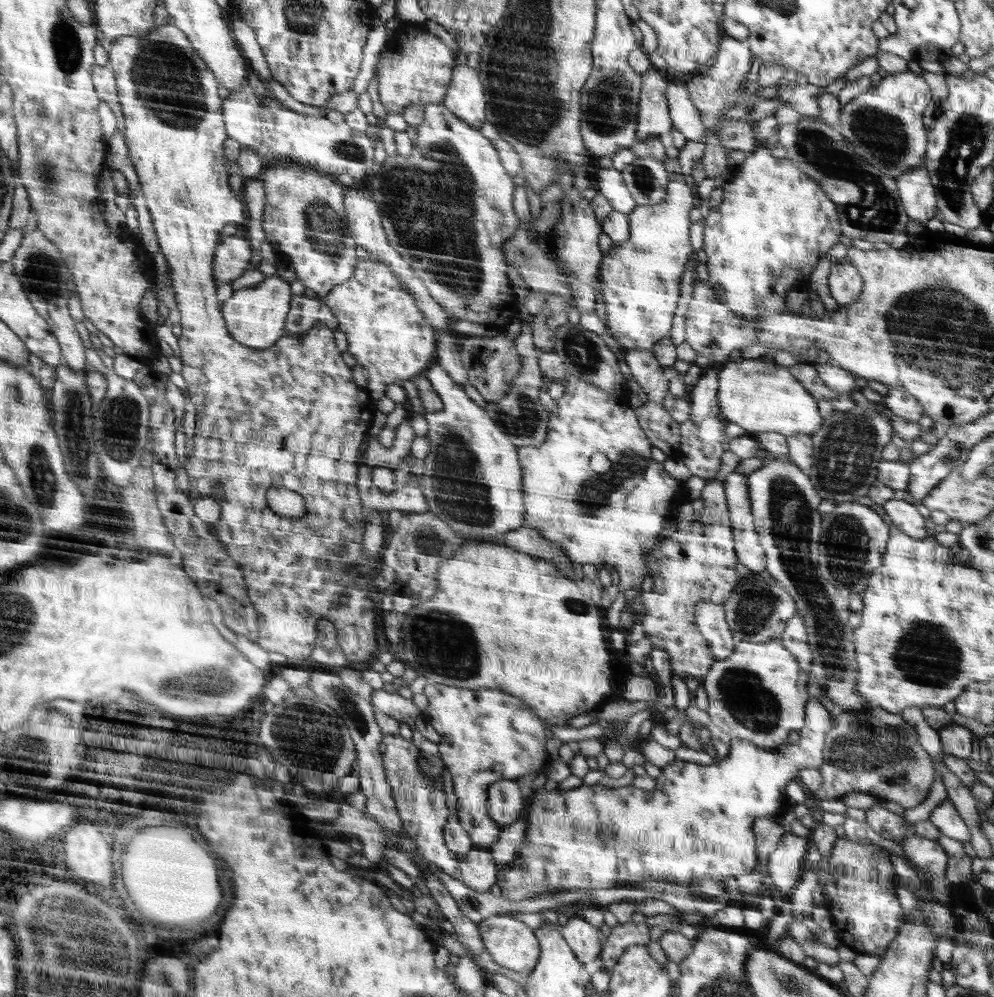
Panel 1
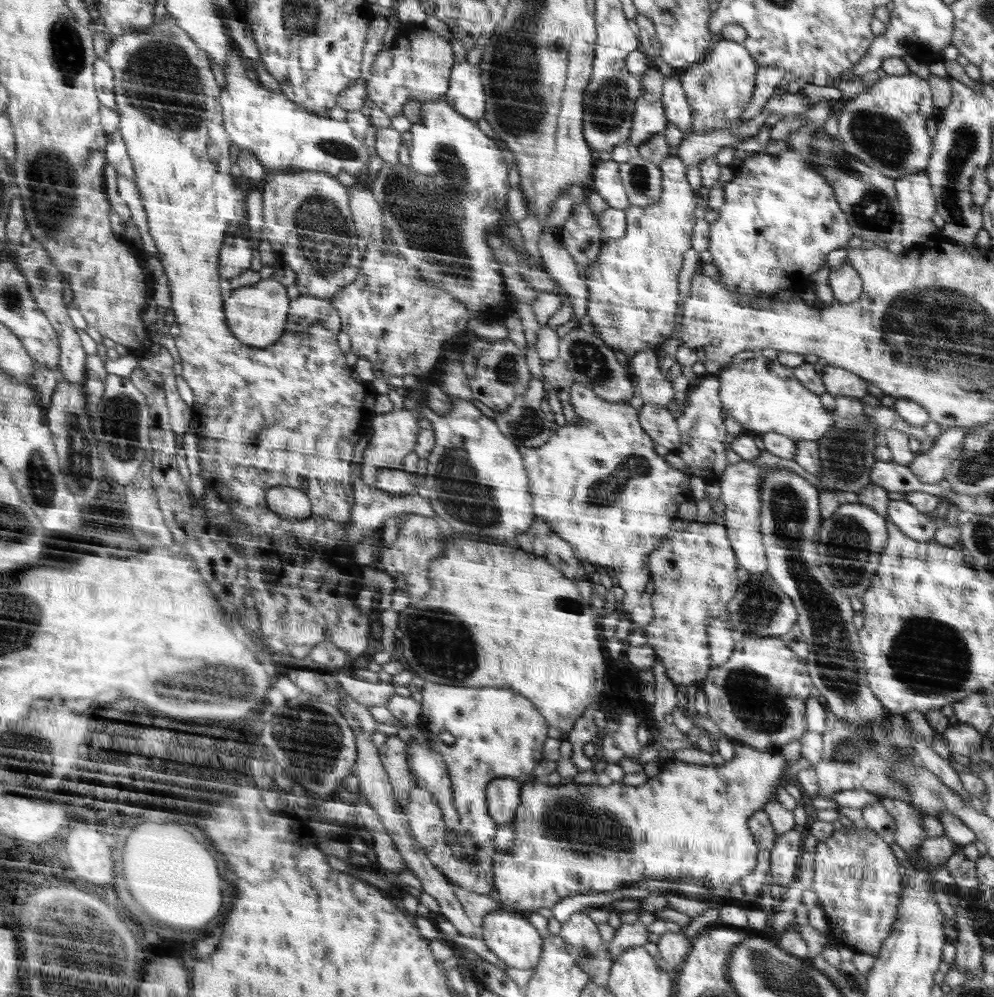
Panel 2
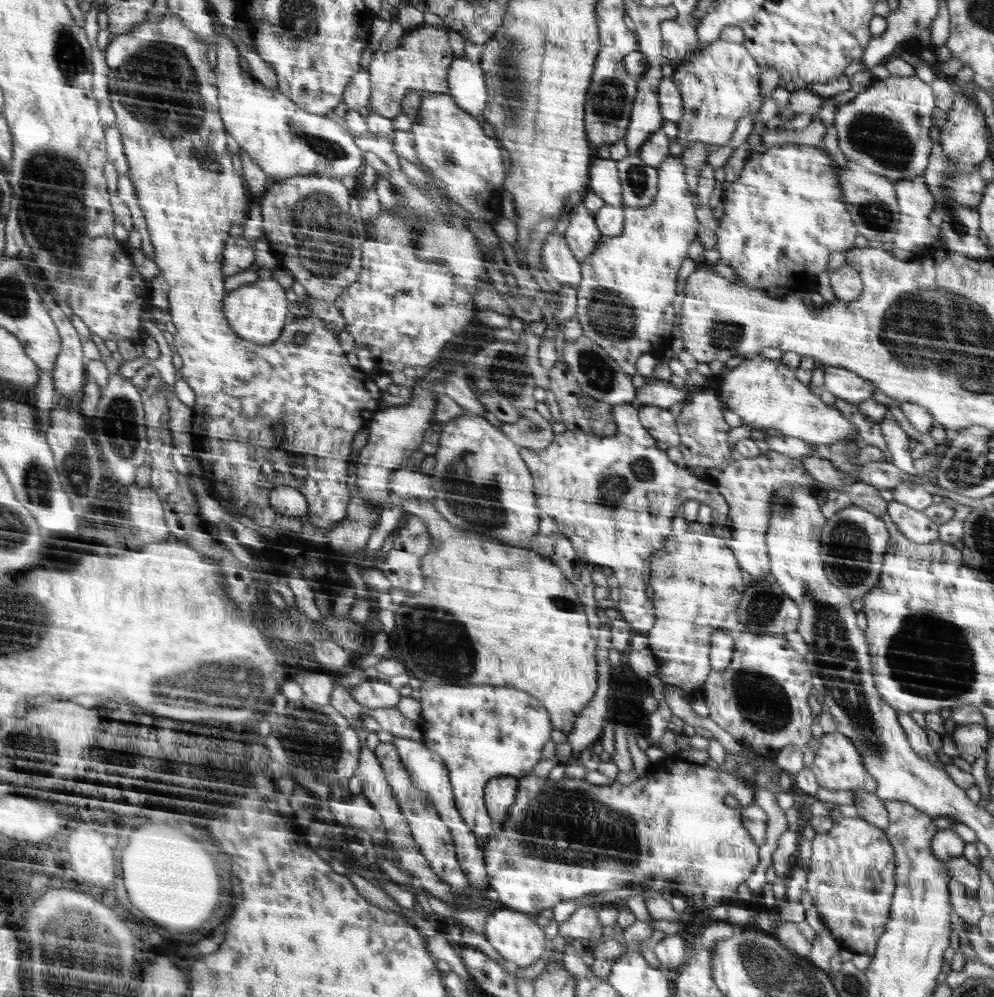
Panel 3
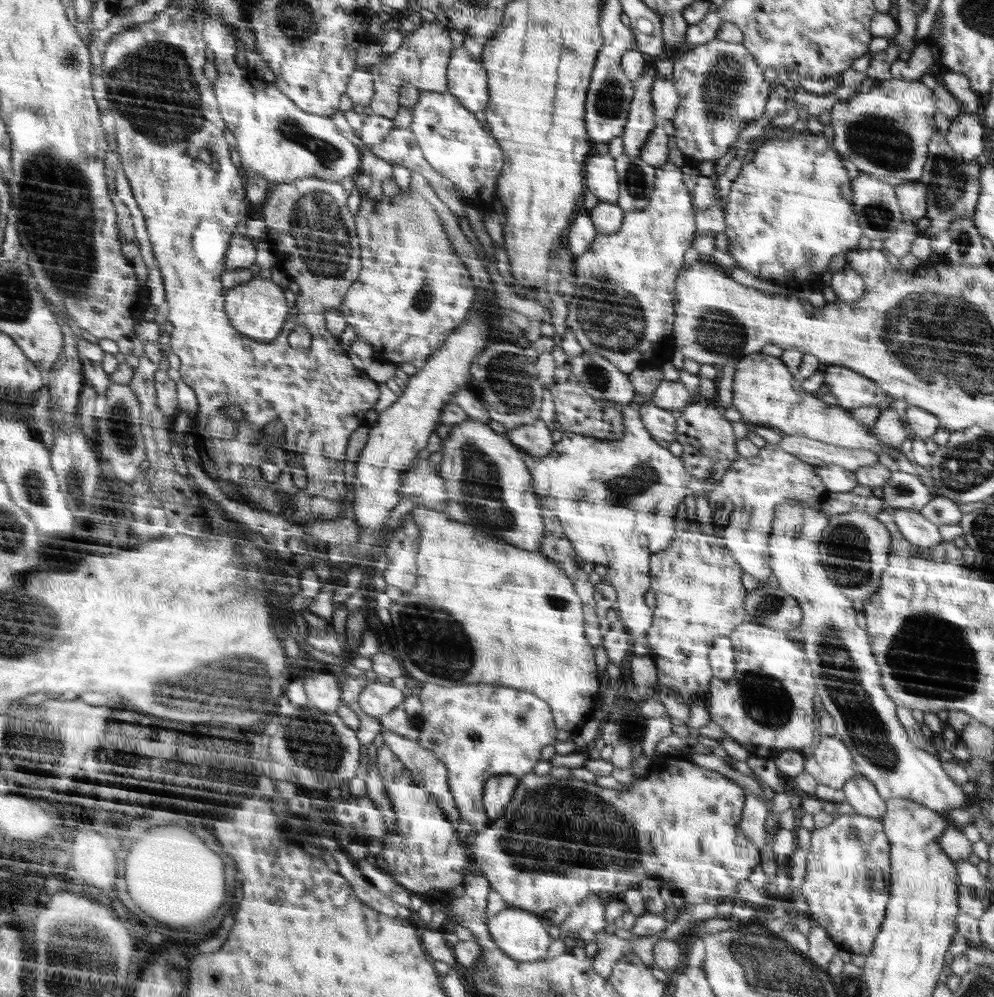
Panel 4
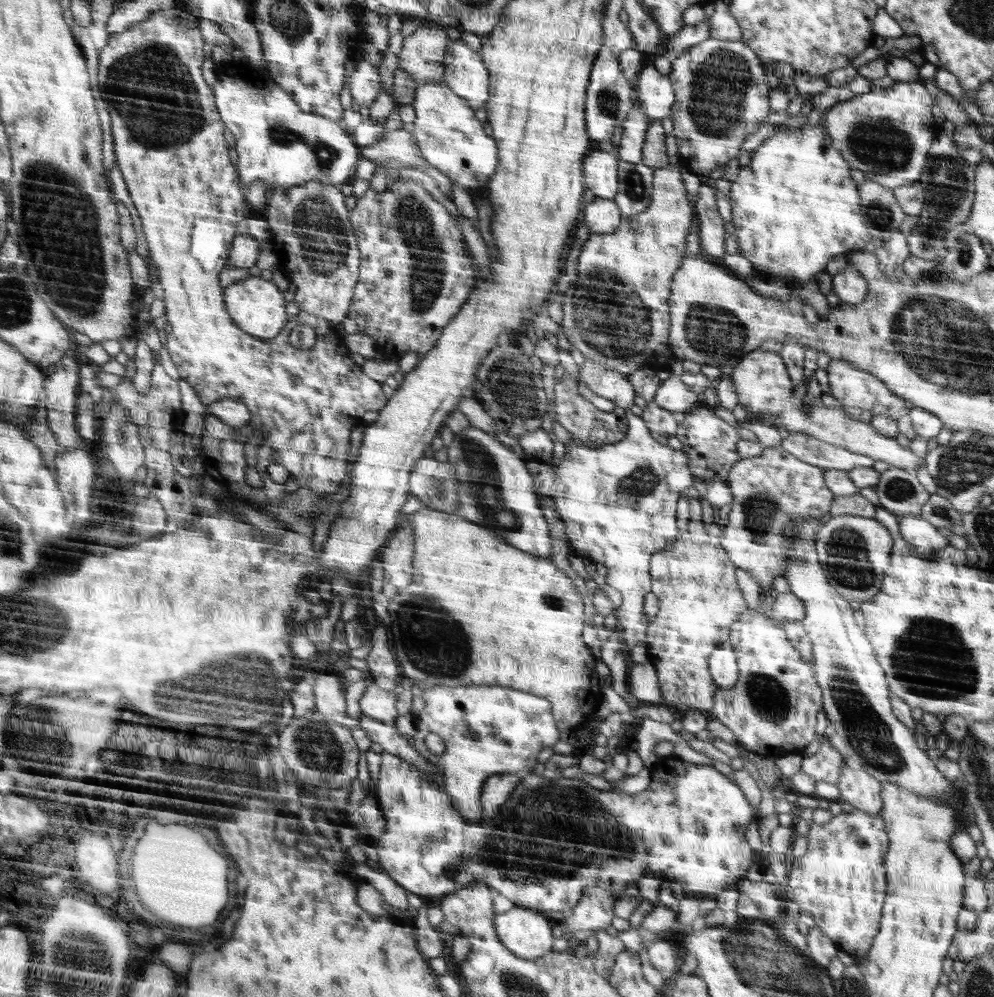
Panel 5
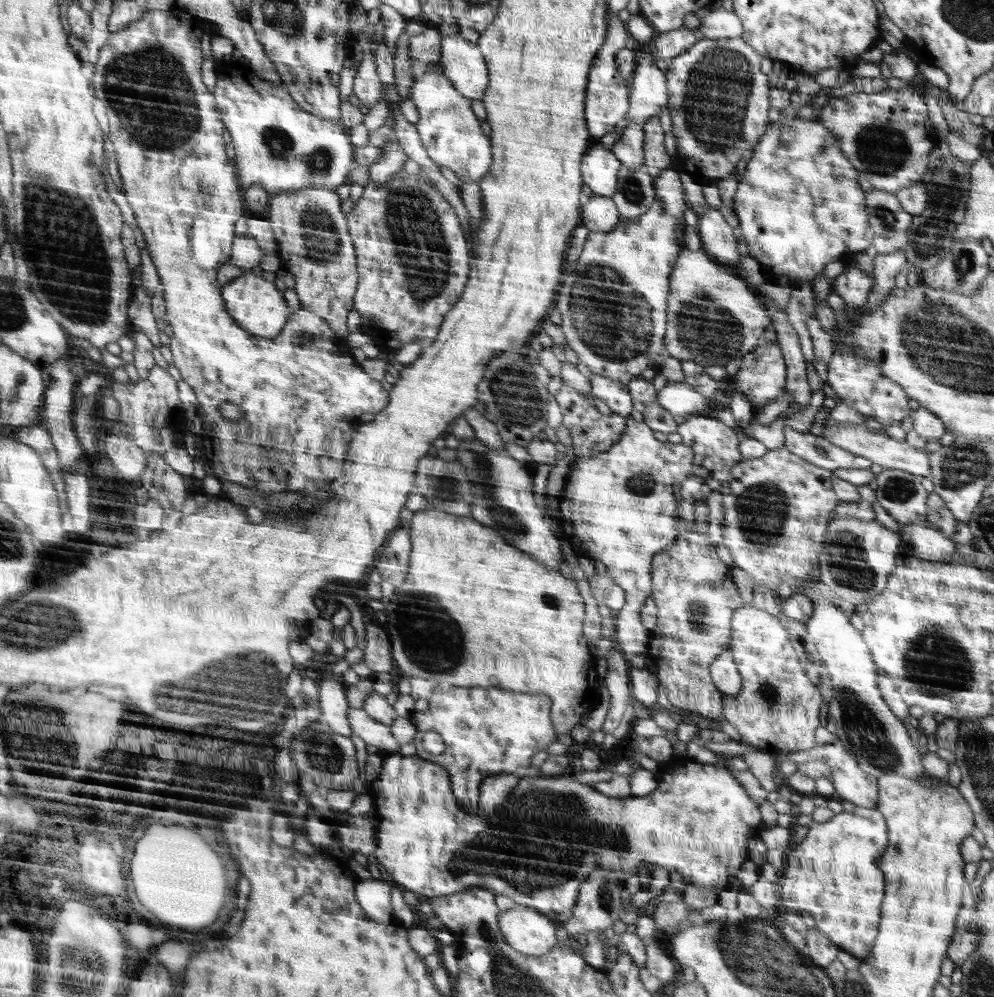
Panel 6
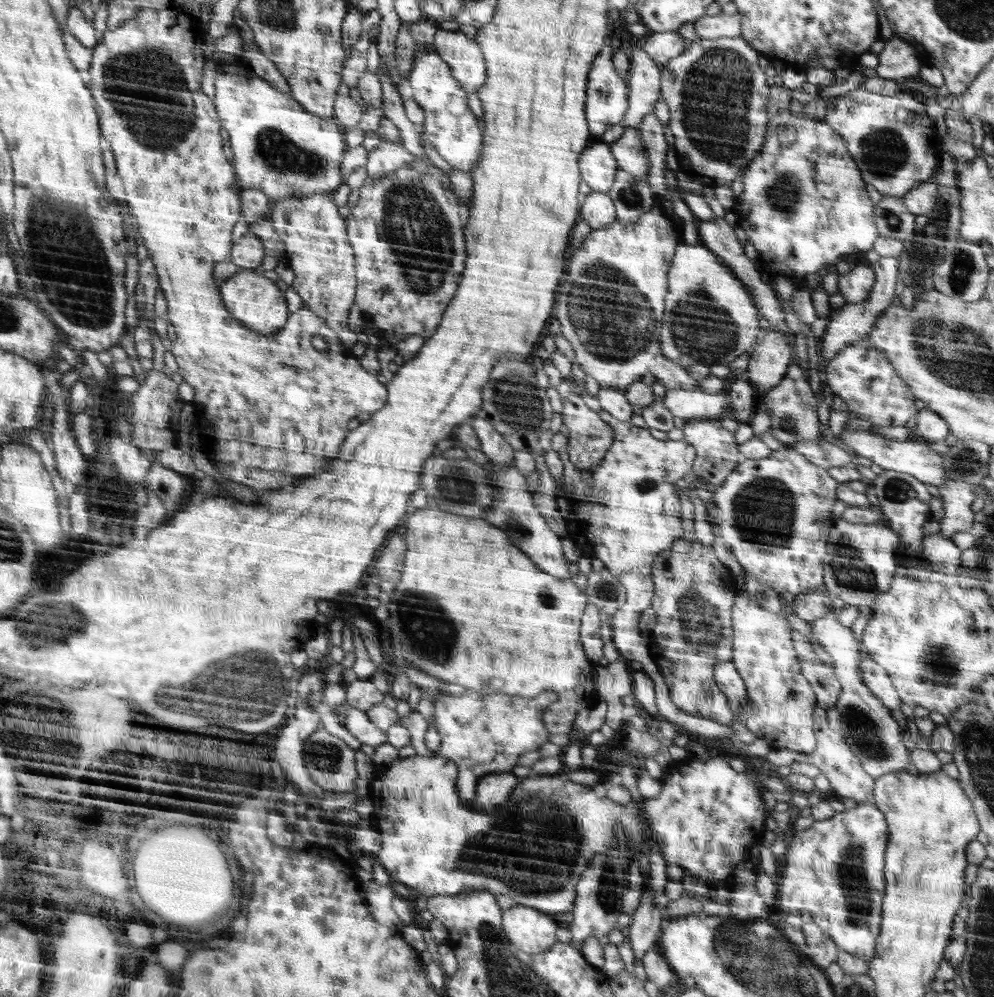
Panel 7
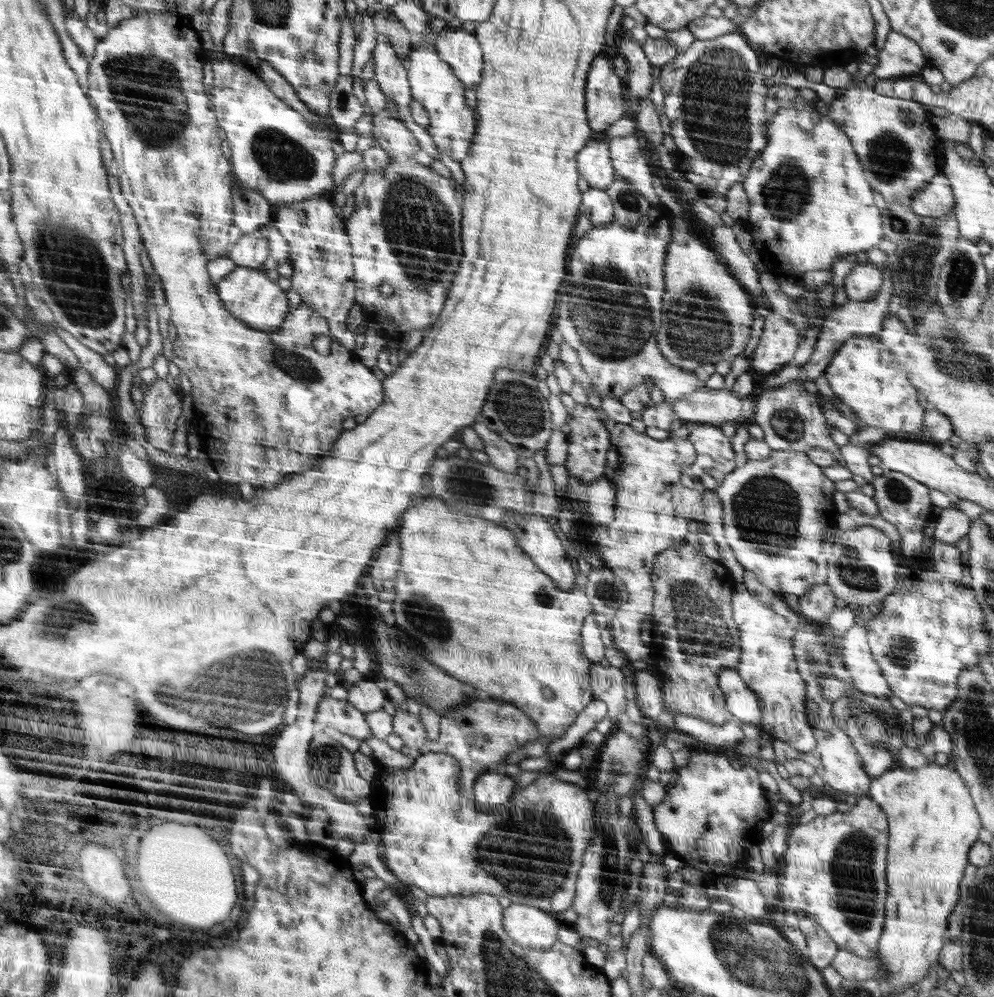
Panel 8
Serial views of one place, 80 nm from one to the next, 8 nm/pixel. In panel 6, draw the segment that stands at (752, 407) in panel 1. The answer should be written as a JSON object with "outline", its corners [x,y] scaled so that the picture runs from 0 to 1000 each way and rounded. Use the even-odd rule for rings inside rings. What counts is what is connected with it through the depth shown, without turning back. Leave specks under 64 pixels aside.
{"outline":[[[773,344],[766,348],[766,353],[761,355],[753,355],[749,361],[746,361],[740,378],[740,390],[746,392],[753,401],[758,405],[758,409],[764,409],[773,405],[775,401],[779,401],[783,397],[790,395],[791,391],[791,360],[788,353],[781,344]],[[836,417],[832,421],[832,430],[829,439],[833,440],[839,447],[849,449],[857,455],[869,457],[878,464],[885,465],[891,470],[910,471],[915,475],[922,475],[925,478],[936,478],[937,462],[936,455],[930,450],[920,449],[911,442],[903,443],[891,436],[888,432],[877,432],[869,423],[861,425],[859,423],[847,423],[846,421],[839,421]]]}

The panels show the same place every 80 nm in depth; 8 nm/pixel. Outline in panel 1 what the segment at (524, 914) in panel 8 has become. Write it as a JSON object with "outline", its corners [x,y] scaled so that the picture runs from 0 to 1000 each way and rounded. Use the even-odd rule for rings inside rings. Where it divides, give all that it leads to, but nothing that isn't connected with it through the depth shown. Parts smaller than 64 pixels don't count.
{"outline":[[[502,917],[484,923],[481,931],[487,949],[499,967],[528,978],[533,977],[541,967],[544,949],[541,949],[541,939],[538,934],[530,926],[513,917],[511,919]]]}

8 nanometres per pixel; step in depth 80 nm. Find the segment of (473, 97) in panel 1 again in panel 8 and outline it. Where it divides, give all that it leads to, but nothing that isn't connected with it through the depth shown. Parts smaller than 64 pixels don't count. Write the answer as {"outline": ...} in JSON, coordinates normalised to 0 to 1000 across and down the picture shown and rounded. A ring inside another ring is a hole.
{"outline":[[[449,26],[445,31],[439,33],[440,42],[438,48],[442,57],[451,62],[459,76],[467,81],[472,88],[479,88],[485,80],[485,69],[487,66],[486,52],[475,32],[464,28]]]}

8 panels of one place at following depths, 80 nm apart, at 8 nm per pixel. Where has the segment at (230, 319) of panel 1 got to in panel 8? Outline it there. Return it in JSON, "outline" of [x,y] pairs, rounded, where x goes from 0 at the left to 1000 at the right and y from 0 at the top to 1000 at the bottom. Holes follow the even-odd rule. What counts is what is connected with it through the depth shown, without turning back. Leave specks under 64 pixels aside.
{"outline":[[[237,266],[236,270],[224,280],[218,286],[220,298],[238,320],[249,323],[249,327],[258,327],[260,331],[266,329],[266,332],[278,332],[287,323],[290,303],[286,291],[278,283],[272,283],[264,273],[260,273],[260,270]]]}

